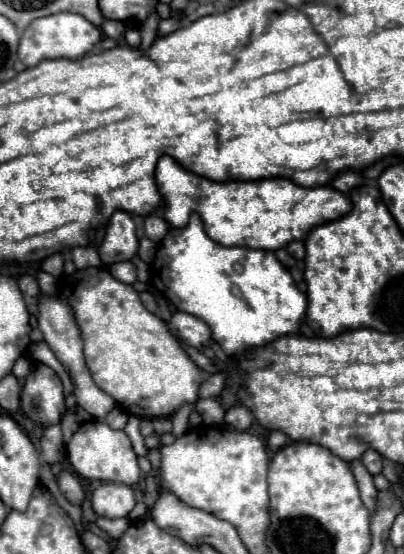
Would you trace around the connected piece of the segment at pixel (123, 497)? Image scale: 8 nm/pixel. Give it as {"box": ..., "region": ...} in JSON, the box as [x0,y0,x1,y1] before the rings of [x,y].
{"box":[92,483,134,519],"region":[[[104,483],[98,489],[92,491],[92,509],[98,517],[118,519],[128,517],[128,513],[134,509],[134,489],[128,485],[116,485],[116,483]]]}

